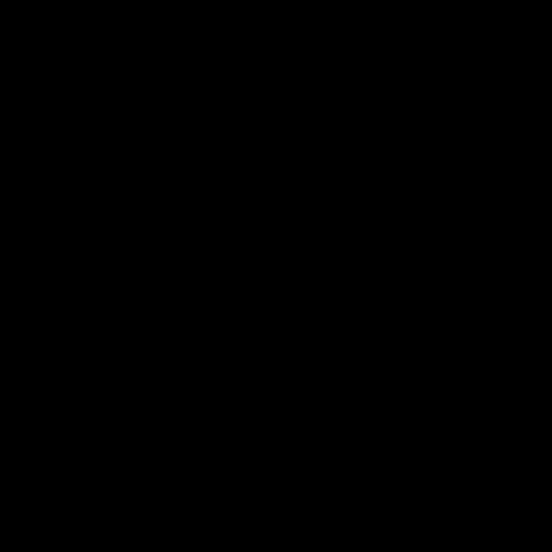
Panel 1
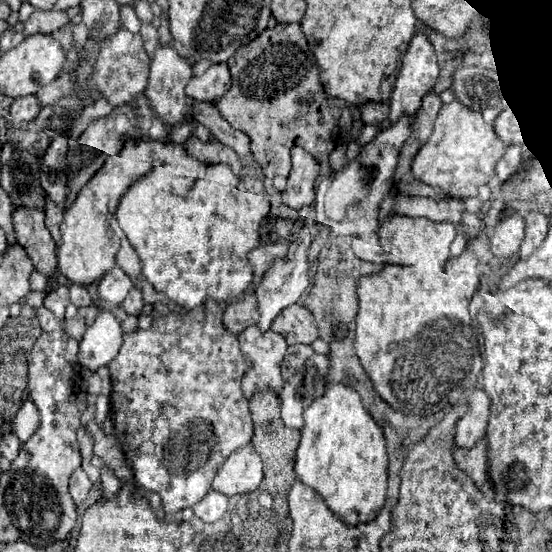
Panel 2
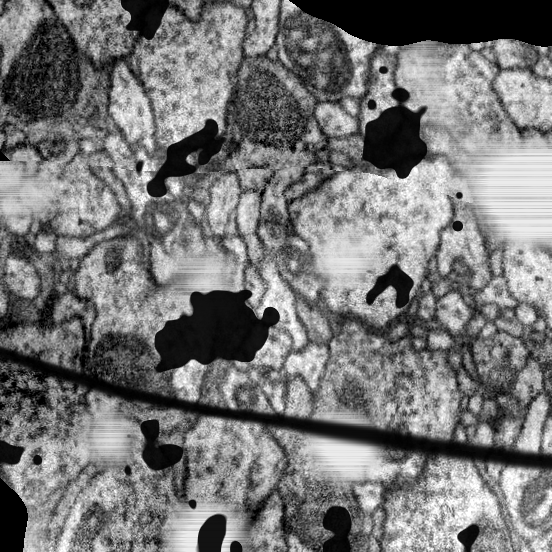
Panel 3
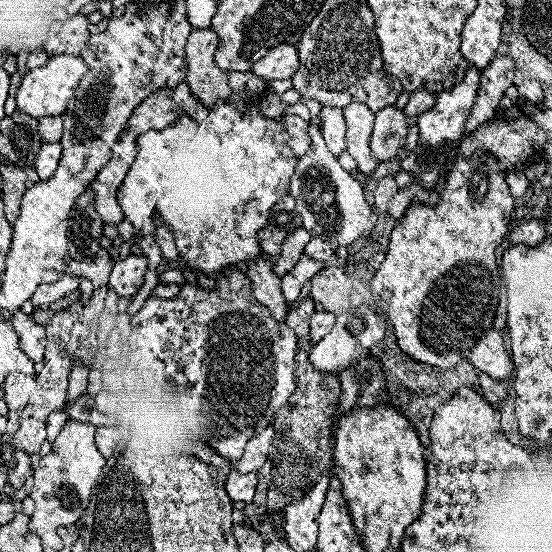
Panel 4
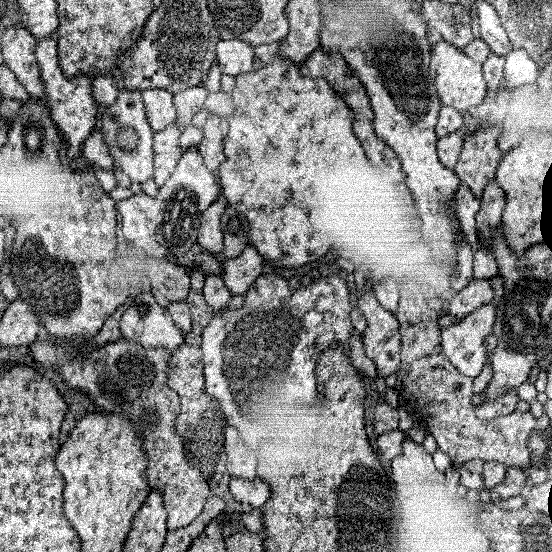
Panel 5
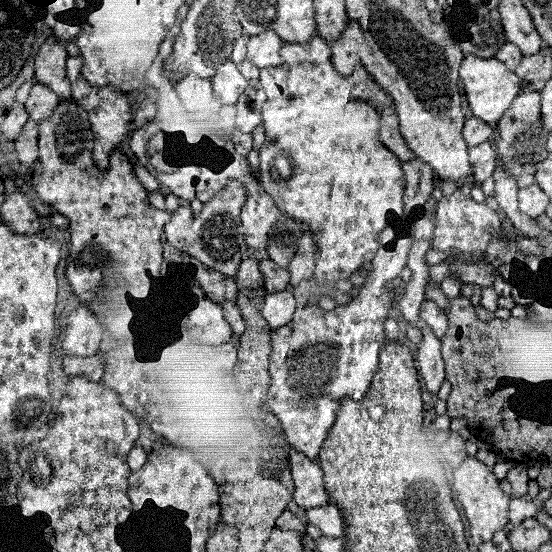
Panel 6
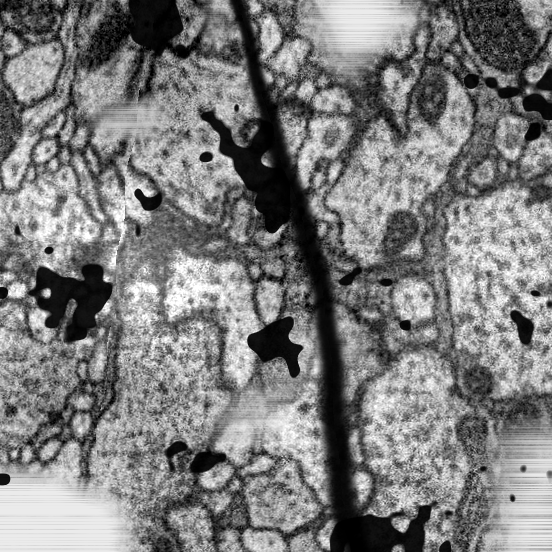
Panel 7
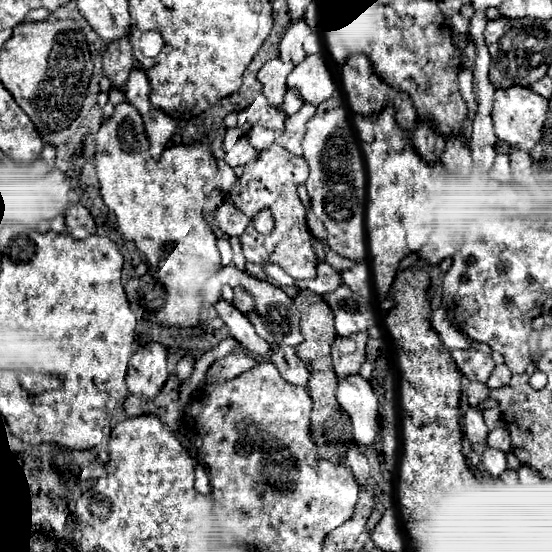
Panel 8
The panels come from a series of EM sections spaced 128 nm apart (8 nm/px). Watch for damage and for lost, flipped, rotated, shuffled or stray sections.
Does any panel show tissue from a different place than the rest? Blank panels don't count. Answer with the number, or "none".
none

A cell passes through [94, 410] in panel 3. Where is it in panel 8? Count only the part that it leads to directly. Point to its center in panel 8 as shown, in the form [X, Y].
[146, 372]

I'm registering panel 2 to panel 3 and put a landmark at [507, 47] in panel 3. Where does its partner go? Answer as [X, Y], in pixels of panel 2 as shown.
[39, 20]

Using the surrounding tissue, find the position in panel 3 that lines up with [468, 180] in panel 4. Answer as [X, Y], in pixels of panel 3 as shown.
[121, 242]

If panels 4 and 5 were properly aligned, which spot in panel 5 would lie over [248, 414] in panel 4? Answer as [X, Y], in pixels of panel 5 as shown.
[245, 412]

